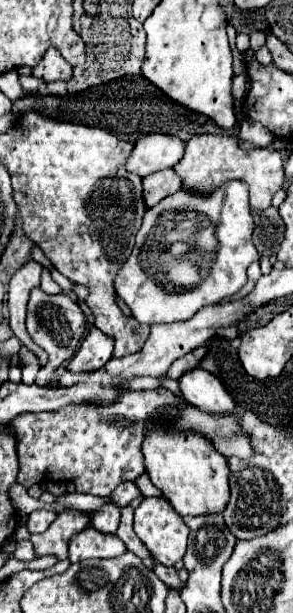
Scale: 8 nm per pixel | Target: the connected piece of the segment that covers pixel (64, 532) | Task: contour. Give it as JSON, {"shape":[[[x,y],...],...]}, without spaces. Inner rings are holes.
{"shape":[[[63,511],[51,523],[51,527],[41,535],[31,535],[31,543],[35,549],[35,557],[55,555],[57,559],[67,557],[67,543],[69,539],[89,527],[89,517],[81,511]]]}

